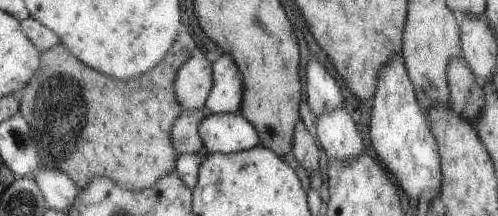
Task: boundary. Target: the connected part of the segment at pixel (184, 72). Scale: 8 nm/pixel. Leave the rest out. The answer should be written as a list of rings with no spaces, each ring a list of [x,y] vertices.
[[[197,46],[176,73],[174,90],[183,109],[203,109],[212,88],[212,63],[205,60],[204,50]]]

